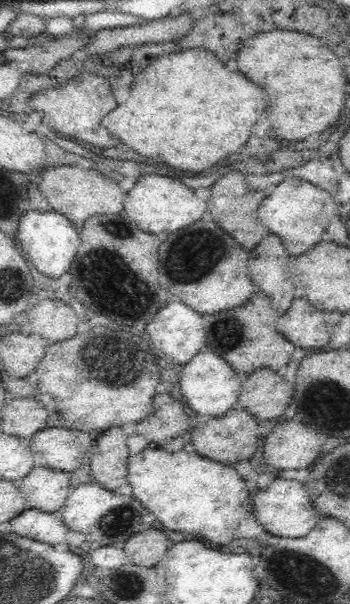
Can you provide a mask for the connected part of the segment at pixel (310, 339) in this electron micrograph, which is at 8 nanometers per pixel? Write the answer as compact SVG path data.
M296 294L289 311L277 321L277 331L290 341L293 347L319 351L329 341L329 333L323 321L323 311Z

